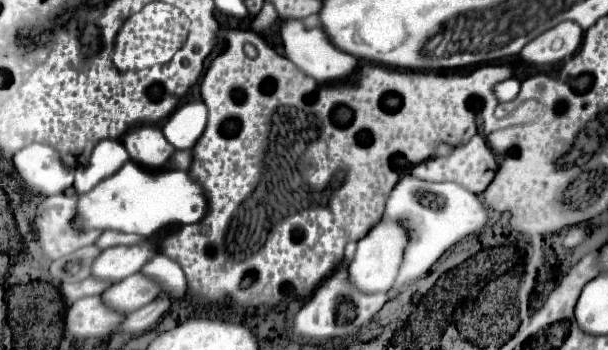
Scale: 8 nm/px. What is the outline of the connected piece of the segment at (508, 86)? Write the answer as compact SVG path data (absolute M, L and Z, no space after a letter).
M513 76L513 78L505 80L505 82L497 82L497 86L493 86L493 92L495 92L499 102L509 102L509 100L517 98L519 86L521 86L521 80Z

